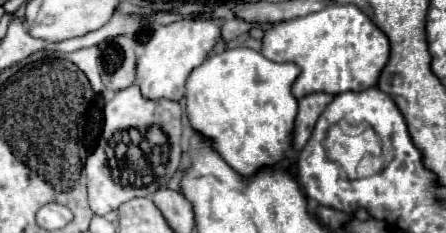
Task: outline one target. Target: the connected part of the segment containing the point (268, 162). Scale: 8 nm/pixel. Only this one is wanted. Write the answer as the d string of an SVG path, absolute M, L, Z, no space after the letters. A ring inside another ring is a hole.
M226 48L220 54L212 54L204 64L192 70L186 82L186 116L190 126L202 134L204 140L234 168L240 176L252 176L264 168L276 166L288 158L292 150L294 120L298 114L298 100L292 94L292 84L298 78L300 68L296 64L276 64L266 60L262 52L250 48Z

